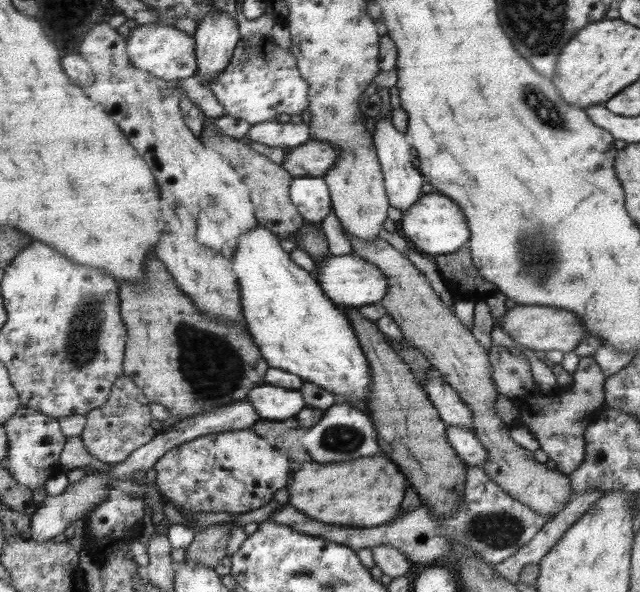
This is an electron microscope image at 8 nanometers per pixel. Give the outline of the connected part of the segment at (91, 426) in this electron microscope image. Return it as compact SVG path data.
M125 375L116 378L107 401L96 410L87 413L87 424L81 439L87 451L104 466L116 465L125 461L132 451L151 441L157 431L150 427L150 412L144 403L144 397L134 382Z

